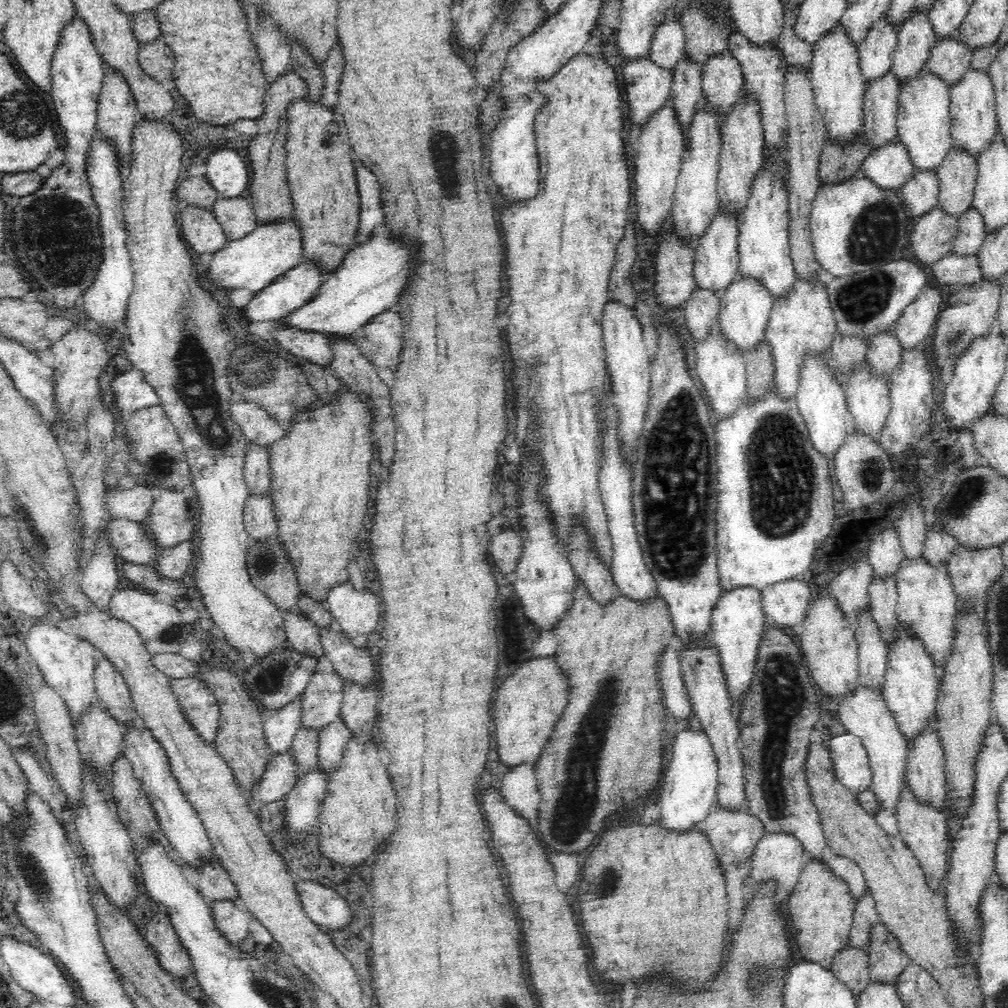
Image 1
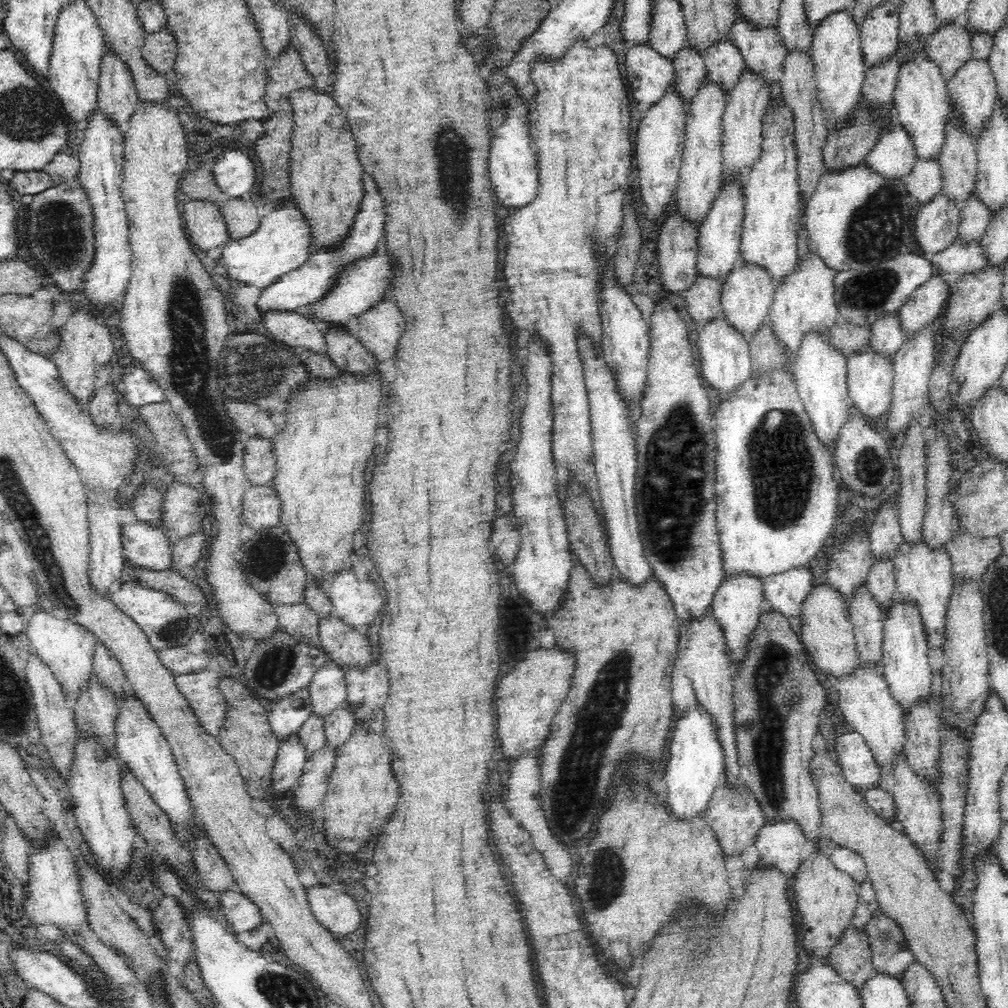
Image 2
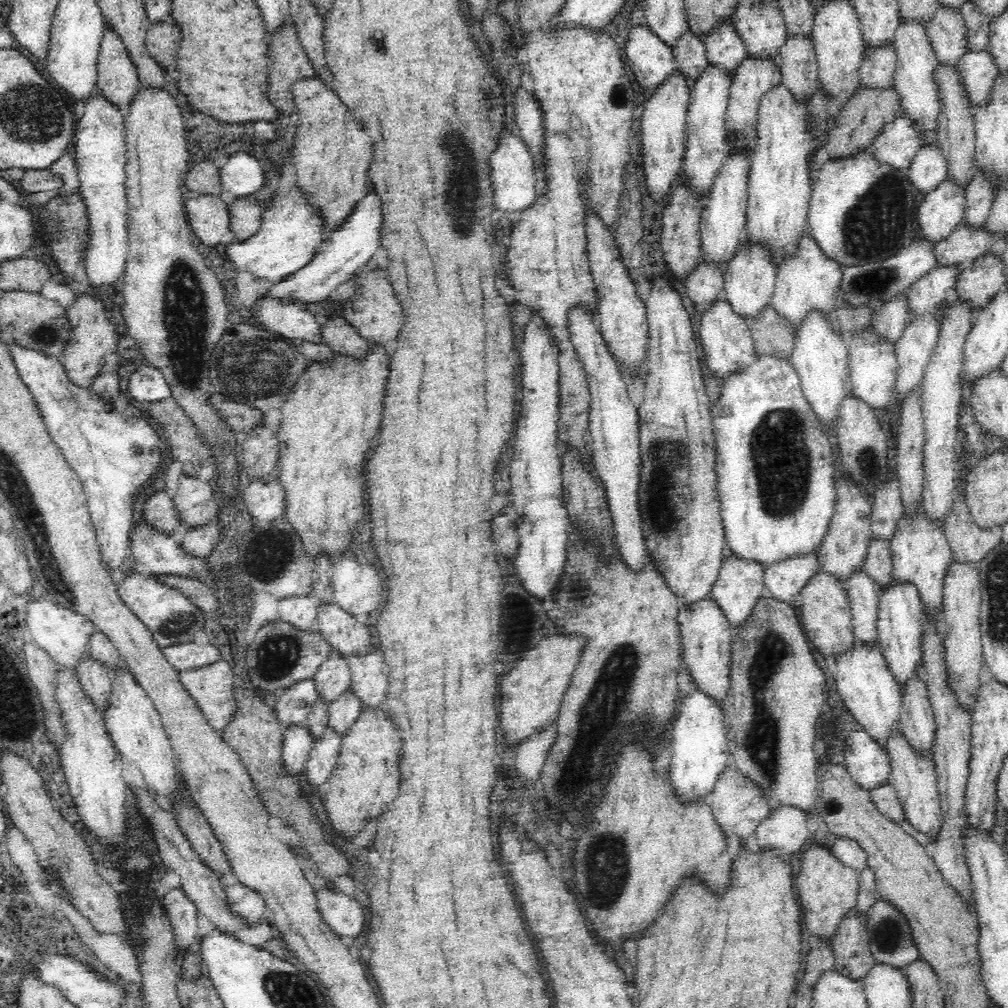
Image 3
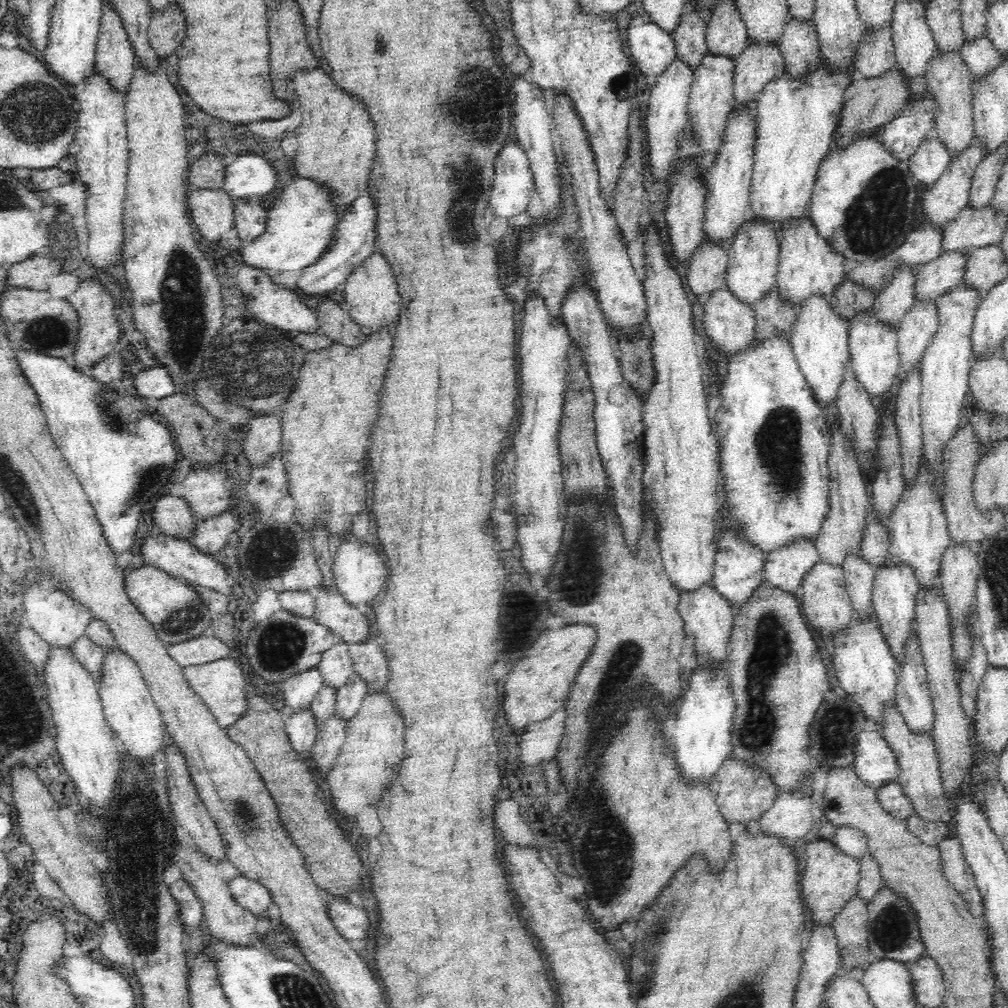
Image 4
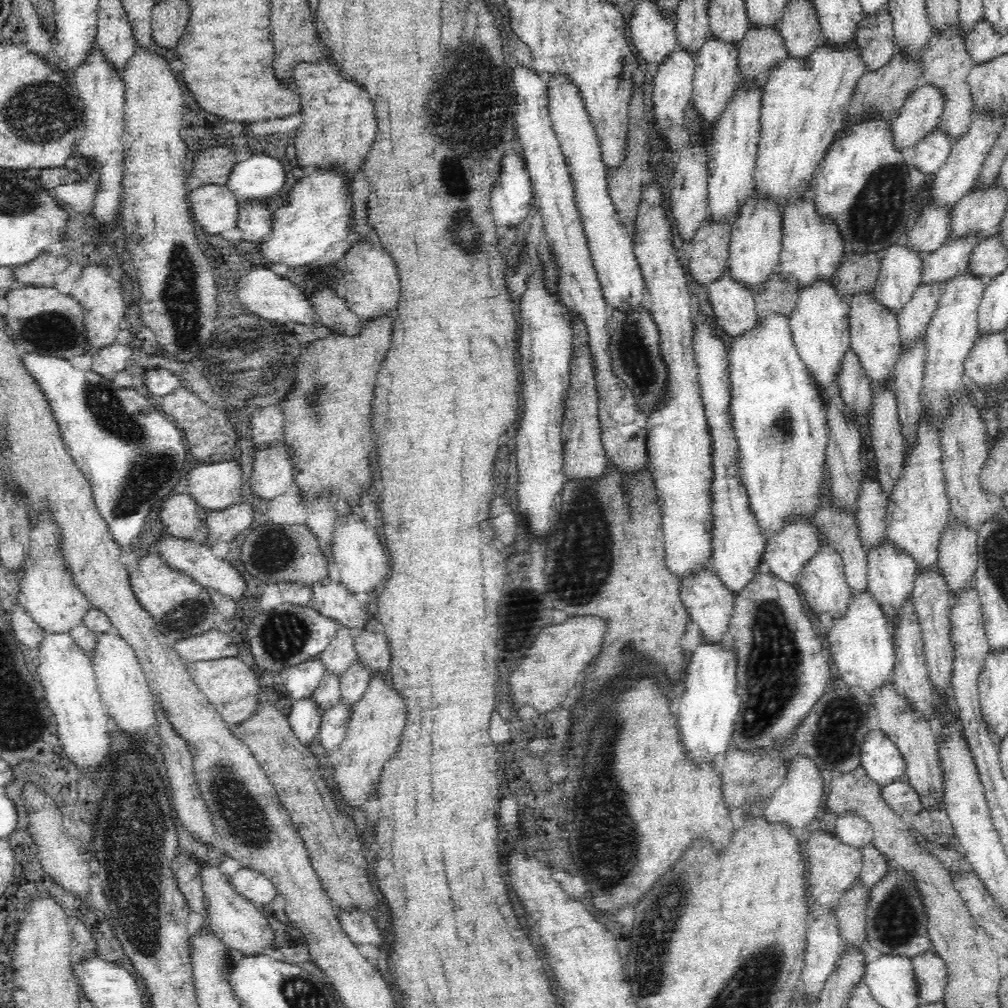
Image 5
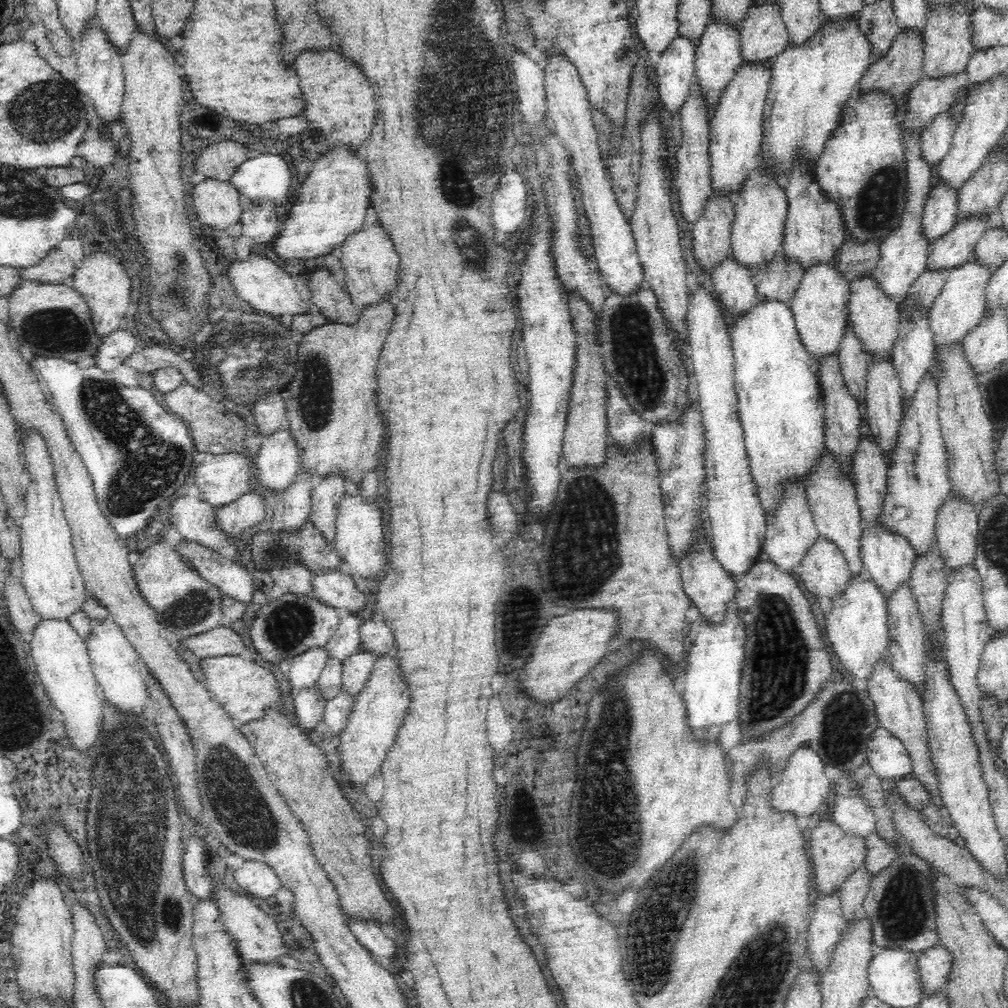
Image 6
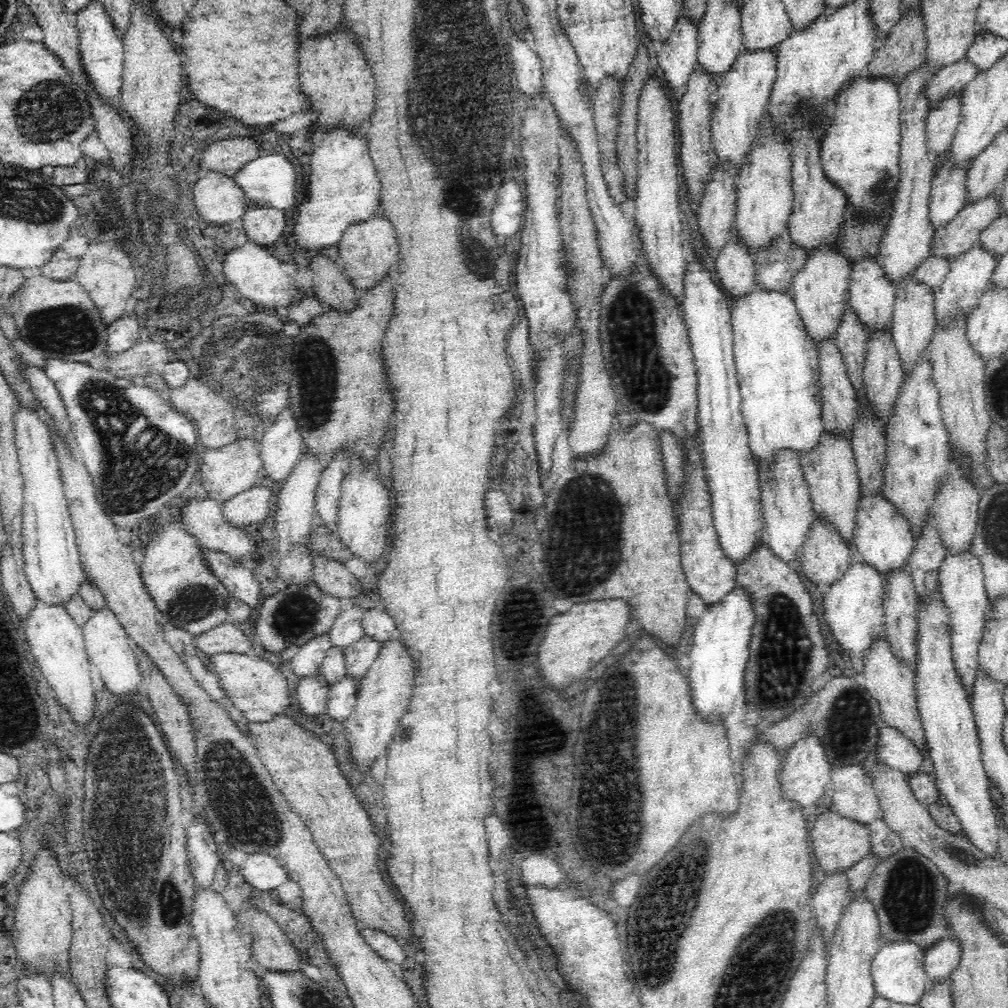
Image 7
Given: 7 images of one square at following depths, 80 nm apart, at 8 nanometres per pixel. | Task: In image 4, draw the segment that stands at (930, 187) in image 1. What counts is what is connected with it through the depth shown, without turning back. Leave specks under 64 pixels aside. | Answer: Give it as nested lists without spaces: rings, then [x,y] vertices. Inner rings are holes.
[[[938,138],[924,139],[909,159],[909,169],[914,178],[924,185],[930,185],[945,171],[952,158],[952,151]]]

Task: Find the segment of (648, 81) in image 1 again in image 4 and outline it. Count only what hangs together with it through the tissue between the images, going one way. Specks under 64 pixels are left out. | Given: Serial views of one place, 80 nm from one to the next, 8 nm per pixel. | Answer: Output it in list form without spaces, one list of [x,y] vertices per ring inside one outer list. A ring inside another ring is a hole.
[[[646,9],[630,20],[627,33],[634,63],[645,77],[656,77],[677,57],[673,33],[654,23]]]

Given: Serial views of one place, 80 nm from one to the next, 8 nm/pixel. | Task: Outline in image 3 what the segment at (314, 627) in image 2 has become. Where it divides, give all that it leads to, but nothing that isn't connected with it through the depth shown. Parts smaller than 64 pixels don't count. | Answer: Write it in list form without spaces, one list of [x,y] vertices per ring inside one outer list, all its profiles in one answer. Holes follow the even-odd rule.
[[[289,596],[279,600],[278,616],[296,625],[298,629],[312,629],[317,617],[316,597]]]

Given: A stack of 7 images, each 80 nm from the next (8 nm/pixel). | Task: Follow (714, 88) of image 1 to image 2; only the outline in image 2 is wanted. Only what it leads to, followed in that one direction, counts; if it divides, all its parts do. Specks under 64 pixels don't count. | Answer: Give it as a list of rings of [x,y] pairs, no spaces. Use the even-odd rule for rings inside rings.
[[[729,35],[706,47],[704,61],[707,76],[722,83],[726,92],[736,84],[740,73],[747,66],[740,47]]]

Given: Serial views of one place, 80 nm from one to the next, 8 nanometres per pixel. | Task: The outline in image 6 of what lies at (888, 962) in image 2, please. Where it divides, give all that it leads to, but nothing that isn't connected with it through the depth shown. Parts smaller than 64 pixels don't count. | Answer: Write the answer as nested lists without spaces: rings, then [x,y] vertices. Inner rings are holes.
[[[900,853],[873,876],[861,912],[872,920],[876,947],[906,948],[921,953],[941,944],[936,929],[937,891],[933,882],[936,882],[934,866],[914,853]]]

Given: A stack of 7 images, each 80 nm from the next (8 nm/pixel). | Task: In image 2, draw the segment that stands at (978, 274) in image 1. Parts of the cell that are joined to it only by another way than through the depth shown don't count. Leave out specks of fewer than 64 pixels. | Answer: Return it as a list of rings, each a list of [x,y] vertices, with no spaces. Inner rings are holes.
[[[956,237],[946,248],[925,255],[936,265],[940,273],[953,278],[976,271],[988,263],[980,239],[964,241],[962,237]]]

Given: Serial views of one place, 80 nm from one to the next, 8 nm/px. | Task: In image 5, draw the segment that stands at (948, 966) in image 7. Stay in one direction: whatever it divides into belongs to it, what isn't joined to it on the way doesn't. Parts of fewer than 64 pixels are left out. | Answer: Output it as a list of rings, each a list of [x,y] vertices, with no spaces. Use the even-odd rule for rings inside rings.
[[[931,949],[912,959],[921,1002],[942,1000],[948,977],[947,964],[942,956]]]

